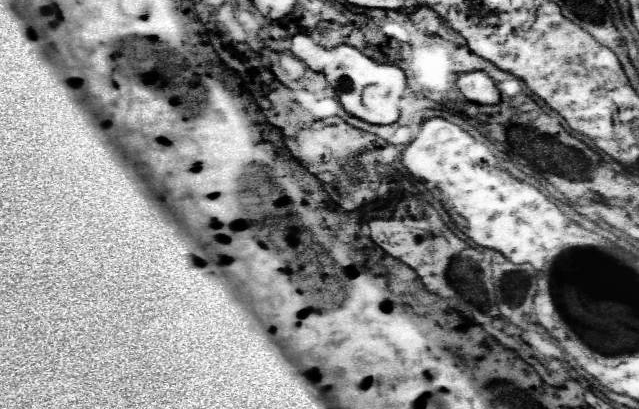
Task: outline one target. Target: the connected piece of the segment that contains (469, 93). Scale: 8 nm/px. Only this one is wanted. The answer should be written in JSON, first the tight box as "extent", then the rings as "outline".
{"extent":[456,71,500,105],"outline":[[[486,71],[458,73],[456,83],[462,95],[472,103],[480,103],[480,105],[498,105],[500,103],[498,85]]]}

